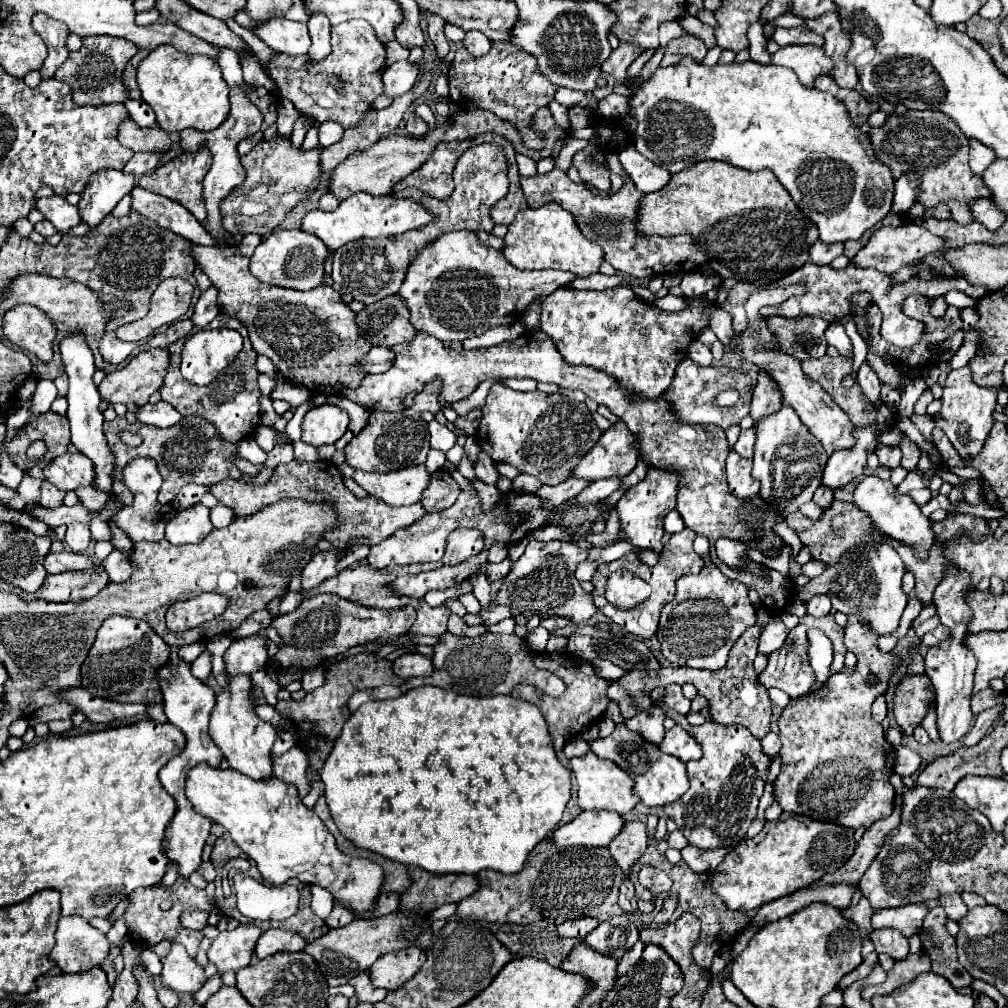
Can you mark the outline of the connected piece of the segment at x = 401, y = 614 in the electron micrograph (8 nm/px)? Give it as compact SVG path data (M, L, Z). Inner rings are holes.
M318 594L304 600L294 612L272 620L272 626L284 638L284 646L278 650L276 662L282 664L282 668L298 668L298 670L318 666L328 658L346 652L352 646L366 644L382 636L400 636L410 630L414 620L416 610L412 606L396 610L380 610L338 598L336 594Z

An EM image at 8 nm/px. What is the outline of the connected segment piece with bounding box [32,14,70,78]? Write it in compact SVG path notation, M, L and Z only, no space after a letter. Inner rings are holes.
M36 14L32 18L32 24L34 24L34 30L42 36L42 40L48 46L48 58L44 60L44 66L42 66L40 74L42 74L42 78L50 78L64 64L64 60L68 58L66 38L68 38L70 30L64 22L52 20L46 14Z

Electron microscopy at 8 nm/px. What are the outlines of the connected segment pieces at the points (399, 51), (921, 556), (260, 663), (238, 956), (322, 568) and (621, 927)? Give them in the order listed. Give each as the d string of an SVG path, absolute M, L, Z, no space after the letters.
M388 42L386 44L386 62L388 64L392 64L394 60L406 60L408 58L408 48L404 48L404 46L400 46L398 42Z
M872 476L864 478L856 486L854 506L858 506L860 510L868 512L872 522L876 526L880 526L880 530L886 536L898 540L900 544L904 544L904 546L908 546L912 550L916 550L914 556L918 560L926 560L928 558L932 546L936 544L936 534L932 530L932 520L920 512L920 506L912 498L898 494L898 490L892 486L892 482L884 482L880 478L872 478Z
M258 632L250 638L234 638L224 654L228 674L254 674L268 664L268 636Z
M240 924L236 930L220 932L208 950L208 960L218 966L218 972L240 970L252 962L254 946L262 930L256 924Z
M316 552L312 562L308 562L302 572L302 590L312 590L324 580L336 576L338 574L336 564L338 560L332 552Z
M626 914L614 916L608 922L600 922L600 926L592 930L588 938L584 938L588 946L612 958L622 958L622 954L630 950L636 944L636 940L638 940L638 928L634 926L634 922L630 922Z

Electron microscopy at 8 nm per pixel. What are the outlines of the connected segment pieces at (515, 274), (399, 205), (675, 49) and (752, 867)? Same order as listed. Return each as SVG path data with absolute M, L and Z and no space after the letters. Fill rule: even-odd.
M460 230L444 234L444 238L438 238L436 242L432 242L432 246L426 246L416 256L416 262L408 268L408 278L404 280L398 294L410 310L410 324L416 330L432 334L442 342L450 340L462 342L464 338L484 334L488 328L518 322L522 318L522 312L532 302L532 298L548 296L556 288L568 284L570 280L574 280L572 274L564 274L560 270L518 270L504 258L502 252L484 246L474 232Z
M354 194L346 198L336 210L312 210L302 218L302 230L308 234L318 236L330 250L338 250L346 242L360 240L360 238L378 238L378 236L396 236L408 230L416 230L428 222L432 222L434 214L428 214L422 204L414 200L396 200L392 196L372 198L370 194Z
M682 36L682 38L676 38L672 40L666 48L664 48L664 58L662 58L662 64L660 66L674 66L680 62L680 58L684 56L692 56L696 62L702 62L704 56L706 56L706 46L694 38L694 36Z
M784 812L778 820L766 822L764 830L756 838L738 844L728 858L724 858L714 872L712 888L730 910L748 912L806 888L824 874L838 870L848 862L854 848L856 840L852 828Z

